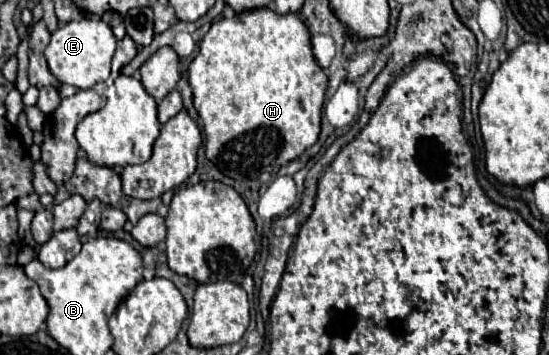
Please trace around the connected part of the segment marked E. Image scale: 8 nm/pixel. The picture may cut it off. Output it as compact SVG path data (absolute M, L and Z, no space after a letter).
M83 18L79 22L61 24L51 34L51 42L45 48L47 68L61 84L71 84L75 88L93 88L95 84L109 78L115 44L115 34L101 18Z

